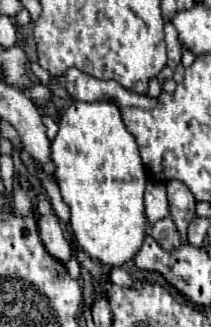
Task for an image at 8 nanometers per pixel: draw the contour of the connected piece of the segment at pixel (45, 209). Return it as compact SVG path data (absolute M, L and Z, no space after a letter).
M38 195L38 229L42 243L50 255L54 255L58 261L66 263L72 257L70 241L64 237L64 229L48 201L46 195Z

